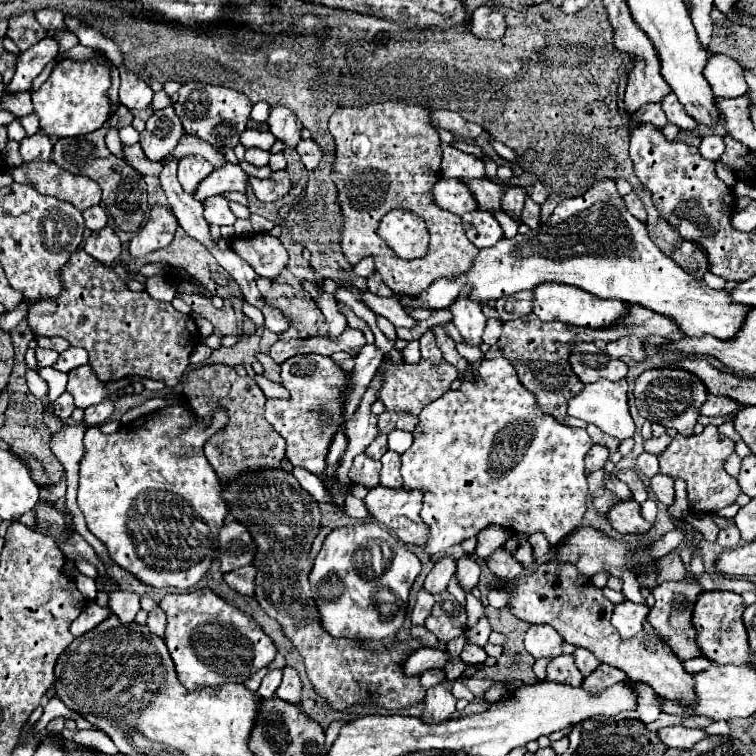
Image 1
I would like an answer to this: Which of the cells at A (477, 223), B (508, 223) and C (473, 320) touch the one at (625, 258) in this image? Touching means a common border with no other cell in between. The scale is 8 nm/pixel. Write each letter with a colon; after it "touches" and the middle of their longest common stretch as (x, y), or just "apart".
A: touches (493, 245)
B: touches (511, 237)
C: touches (472, 299)

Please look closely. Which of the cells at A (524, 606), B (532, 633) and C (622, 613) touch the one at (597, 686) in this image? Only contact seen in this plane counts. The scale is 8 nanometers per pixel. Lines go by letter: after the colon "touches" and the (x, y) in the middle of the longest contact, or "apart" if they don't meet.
A: touches (615, 667)
B: apart
C: apart

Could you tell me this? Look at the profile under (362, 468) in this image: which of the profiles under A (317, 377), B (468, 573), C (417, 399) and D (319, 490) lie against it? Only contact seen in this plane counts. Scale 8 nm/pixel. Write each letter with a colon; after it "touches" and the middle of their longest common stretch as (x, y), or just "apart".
A: apart
B: apart
C: apart
D: apart

